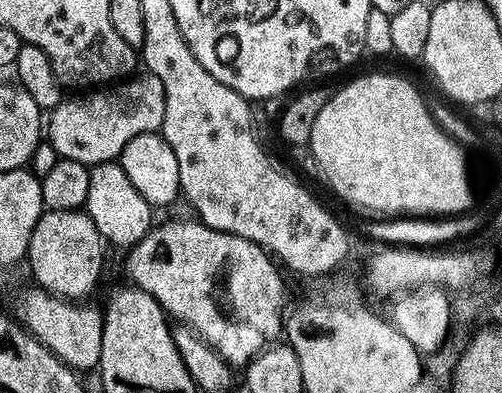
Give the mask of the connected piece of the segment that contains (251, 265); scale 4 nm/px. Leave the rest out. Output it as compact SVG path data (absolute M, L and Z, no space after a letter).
M168 219L166 223L156 223L145 238L131 245L126 253L127 261L123 264L131 279L128 281L134 287L148 292L172 321L179 320L175 322L182 322L193 329L226 364L250 364L264 348L280 339L285 328L283 280L275 269L276 261L261 245L228 232L213 230L198 219Z

